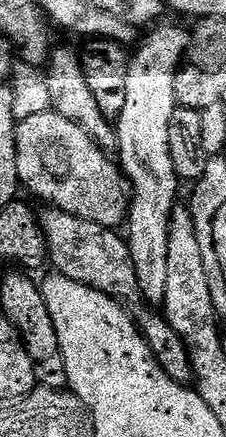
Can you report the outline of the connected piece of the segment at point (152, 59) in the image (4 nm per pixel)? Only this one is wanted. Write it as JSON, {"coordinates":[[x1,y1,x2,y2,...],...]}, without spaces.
{"coordinates":[[167,22,154,26,137,53,132,54,125,81,125,109,121,109,117,120,117,161,131,194,125,238,133,257,133,267,137,269,140,296,144,300,147,298,151,305,161,305,165,301,169,225,181,186,177,169,173,169,173,157,169,153,169,121,177,106,176,73,190,48,191,36,188,30,186,32]]}

